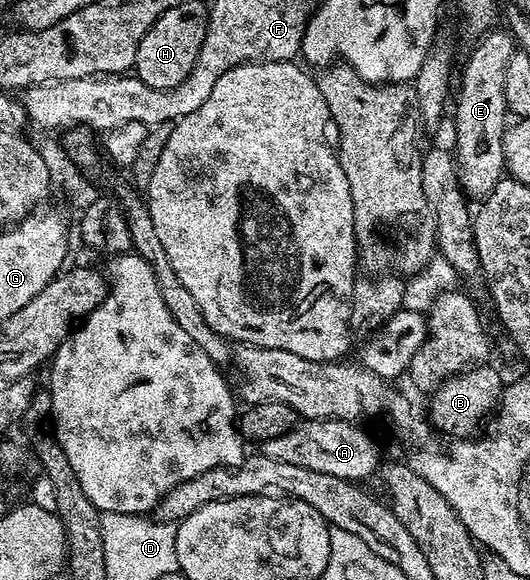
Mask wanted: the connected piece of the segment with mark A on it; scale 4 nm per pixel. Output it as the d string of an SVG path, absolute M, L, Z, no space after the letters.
M316 419L297 421L297 424L284 435L261 443L260 452L268 456L276 454L276 460L282 461L284 454L288 454L290 464L304 466L348 481L364 482L372 472L374 474L379 469L378 460L381 453L379 443L368 446L368 442L364 442L366 430L356 434L356 428L348 430L348 424L340 426L340 419L332 419L332 426L328 426L328 438L320 438L320 430L324 430L324 426L316 426Z

